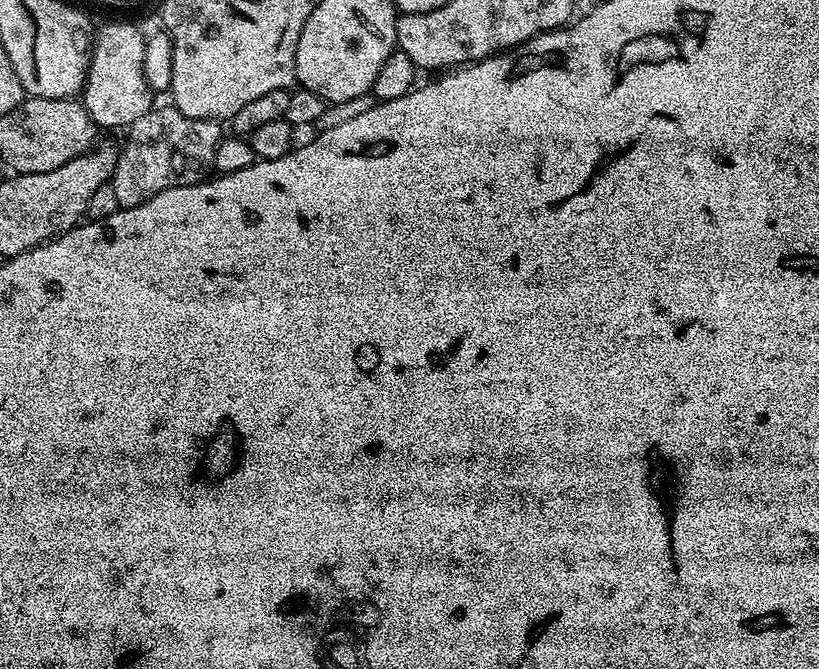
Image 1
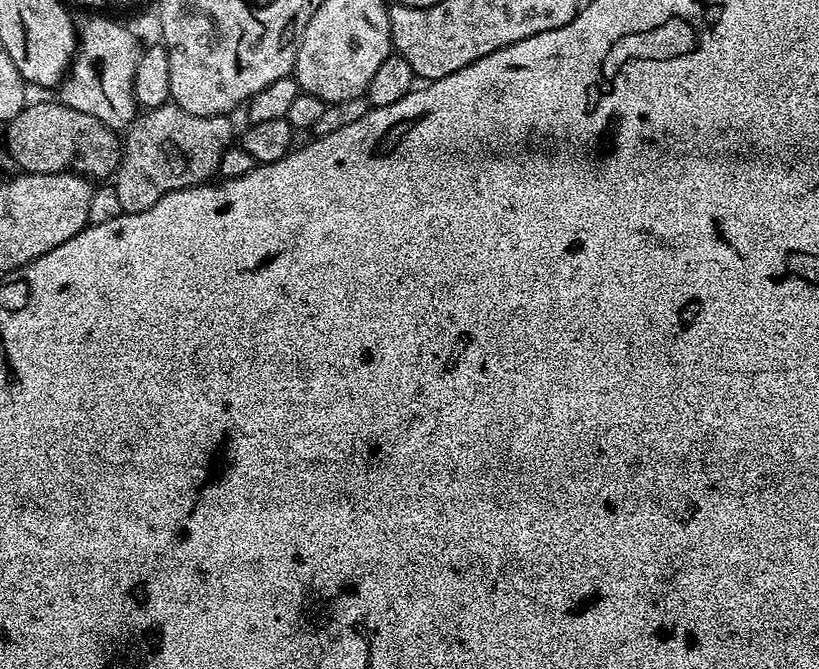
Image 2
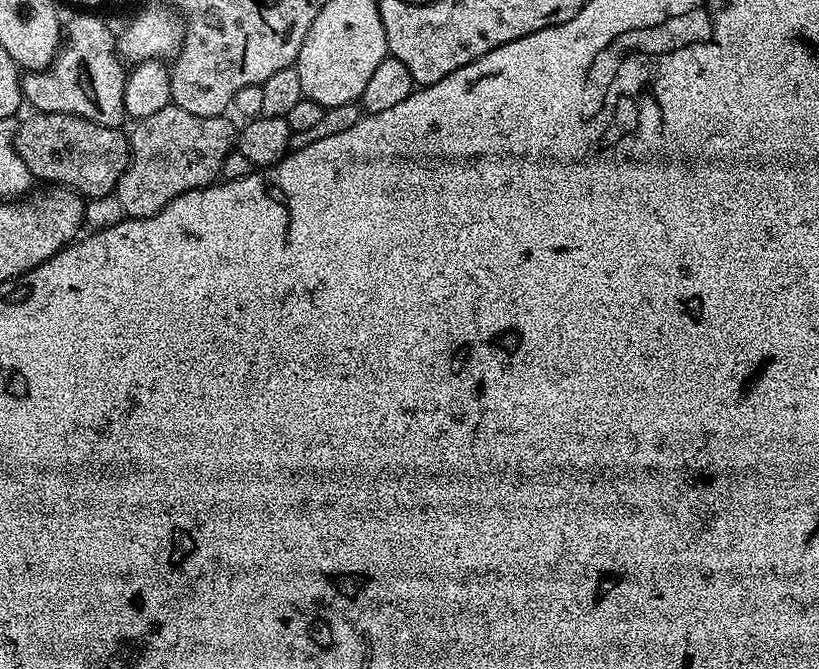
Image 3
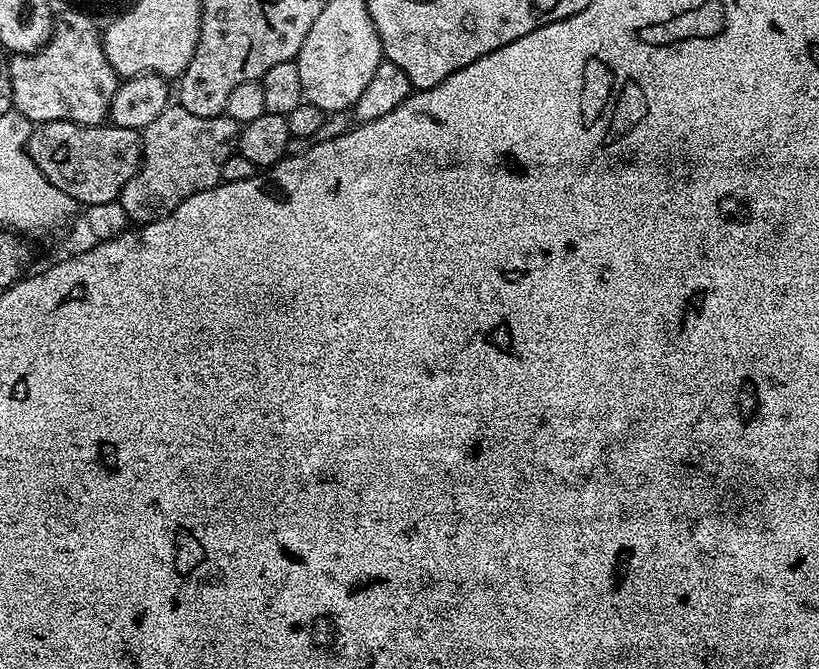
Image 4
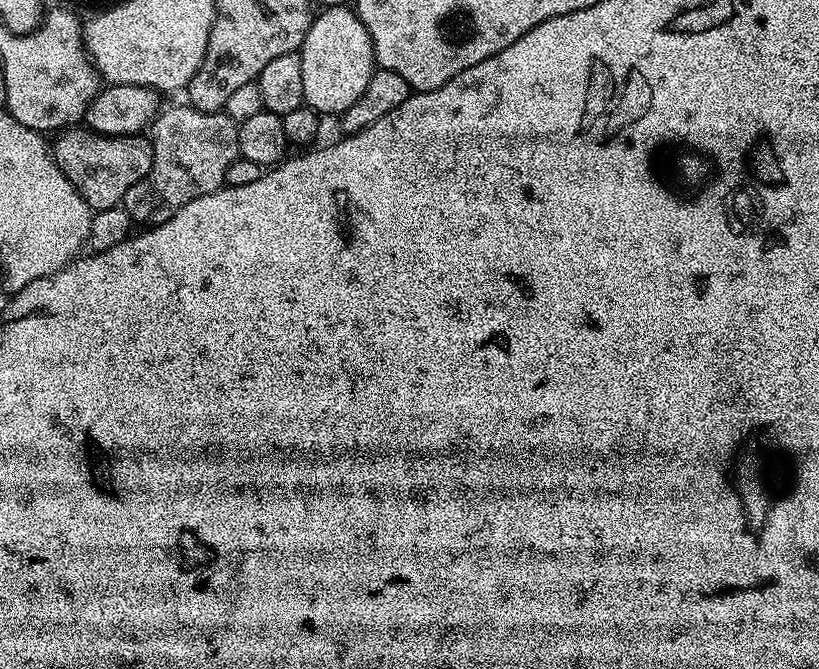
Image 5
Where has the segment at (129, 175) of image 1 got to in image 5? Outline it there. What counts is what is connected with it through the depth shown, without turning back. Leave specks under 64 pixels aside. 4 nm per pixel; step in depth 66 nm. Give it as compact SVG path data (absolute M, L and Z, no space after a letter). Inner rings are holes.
M191 106L183 107L165 107L150 125L152 165L144 178L126 190L122 205L137 225L152 226L166 222L179 208L186 206L186 202L194 202L194 198L202 198L202 194L225 187L226 170L240 156L238 124L227 116L227 111L200 112Z

